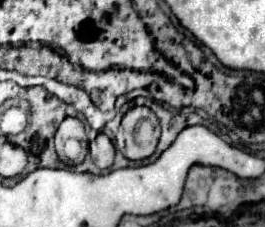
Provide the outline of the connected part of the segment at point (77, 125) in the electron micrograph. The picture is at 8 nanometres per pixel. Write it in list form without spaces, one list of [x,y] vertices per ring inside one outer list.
[[[66,117],[60,123],[58,131],[56,131],[56,151],[58,151],[58,155],[60,155],[60,159],[64,163],[70,163],[66,159],[66,155],[64,155],[64,143],[68,139],[78,139],[82,143],[82,151],[80,151],[80,155],[76,159],[76,161],[82,161],[86,157],[86,153],[88,153],[88,141],[86,141],[86,133],[84,133],[84,123],[80,119],[76,119],[76,117]]]

